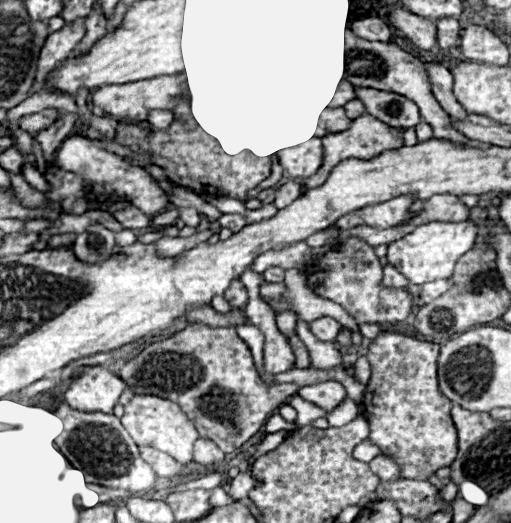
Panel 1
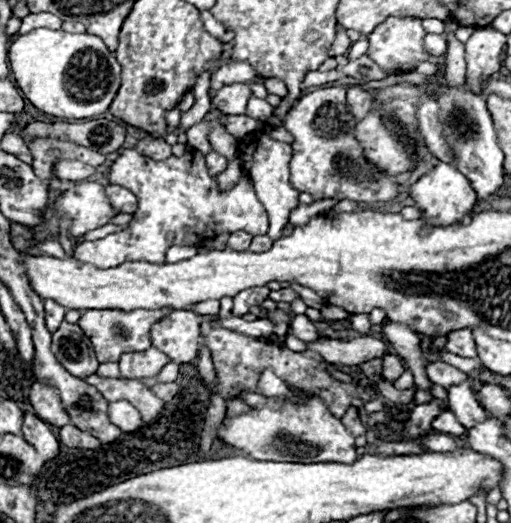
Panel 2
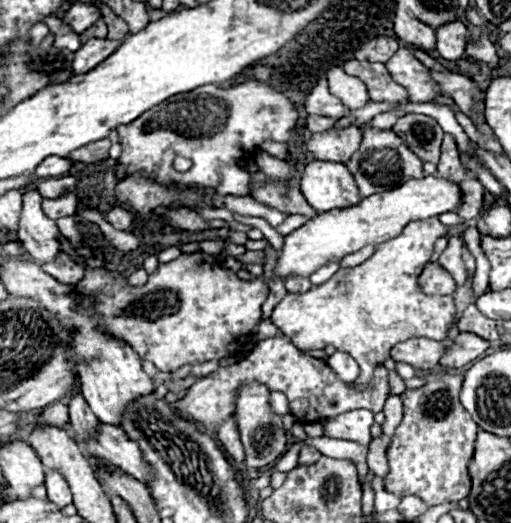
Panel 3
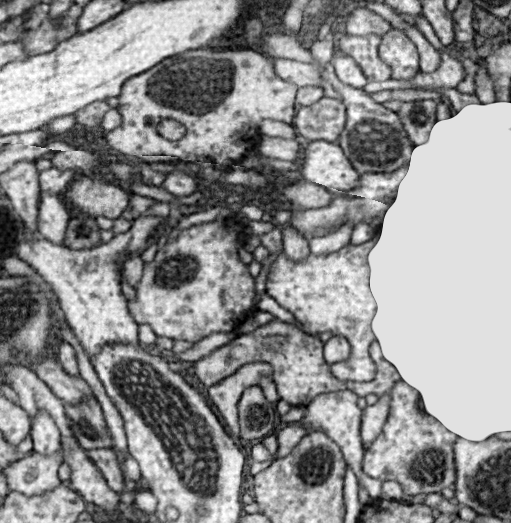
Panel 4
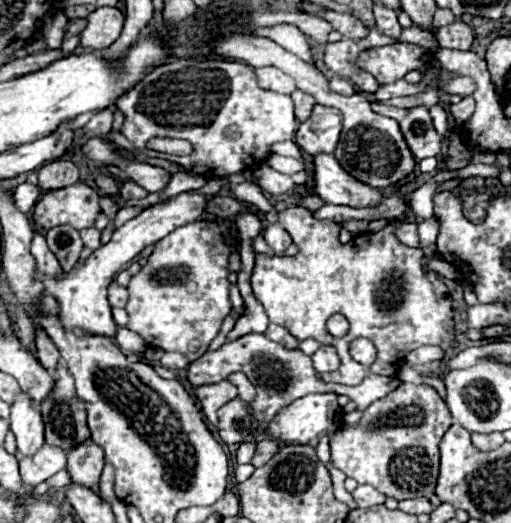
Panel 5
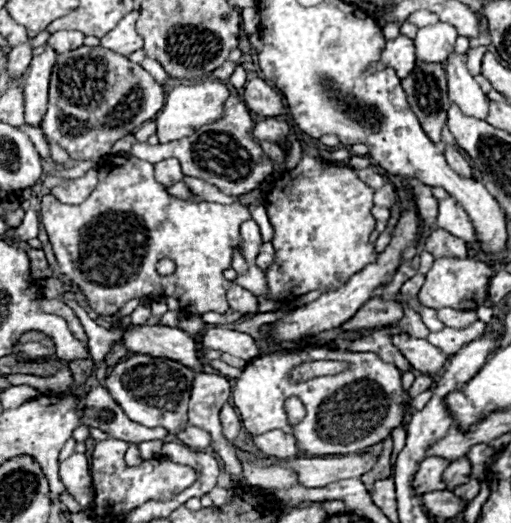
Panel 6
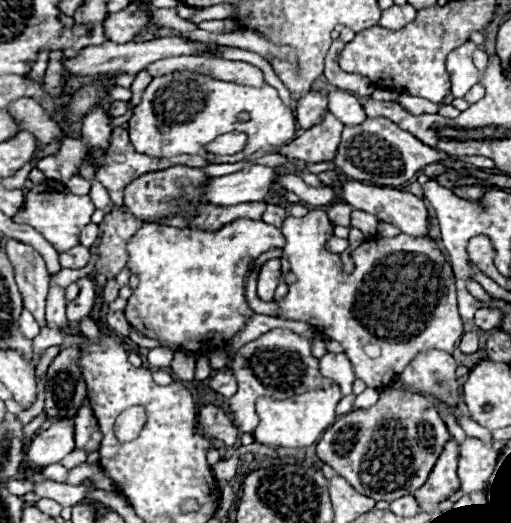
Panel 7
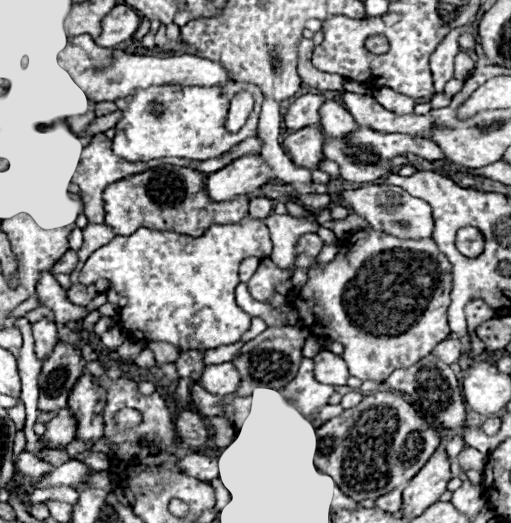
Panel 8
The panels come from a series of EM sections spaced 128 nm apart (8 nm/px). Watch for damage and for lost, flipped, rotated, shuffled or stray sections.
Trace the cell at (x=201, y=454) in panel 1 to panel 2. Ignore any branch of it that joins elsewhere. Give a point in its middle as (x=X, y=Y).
(x=360, y=100)

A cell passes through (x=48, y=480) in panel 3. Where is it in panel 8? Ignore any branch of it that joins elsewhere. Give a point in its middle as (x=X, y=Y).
(x=0, y=369)

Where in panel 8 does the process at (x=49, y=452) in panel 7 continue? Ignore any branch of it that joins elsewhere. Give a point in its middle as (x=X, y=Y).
(x=63, y=429)

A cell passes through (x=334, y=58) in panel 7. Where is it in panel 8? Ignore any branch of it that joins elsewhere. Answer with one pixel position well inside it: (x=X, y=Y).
(x=309, y=75)

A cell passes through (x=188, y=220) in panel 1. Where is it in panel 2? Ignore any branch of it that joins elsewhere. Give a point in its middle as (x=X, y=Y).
(x=303, y=328)

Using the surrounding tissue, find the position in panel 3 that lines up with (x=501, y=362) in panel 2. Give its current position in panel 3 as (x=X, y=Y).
(x=9, y=265)

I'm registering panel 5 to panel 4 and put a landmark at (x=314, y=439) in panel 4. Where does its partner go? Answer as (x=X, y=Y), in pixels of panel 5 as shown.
(x=298, y=445)

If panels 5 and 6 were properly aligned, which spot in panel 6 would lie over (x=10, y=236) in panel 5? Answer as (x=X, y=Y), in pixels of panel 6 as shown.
(x=502, y=252)

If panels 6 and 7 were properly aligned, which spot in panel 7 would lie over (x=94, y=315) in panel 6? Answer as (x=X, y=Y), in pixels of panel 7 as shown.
(x=423, y=231)

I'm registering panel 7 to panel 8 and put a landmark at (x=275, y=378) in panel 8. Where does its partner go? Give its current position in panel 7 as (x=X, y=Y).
(x=286, y=378)

